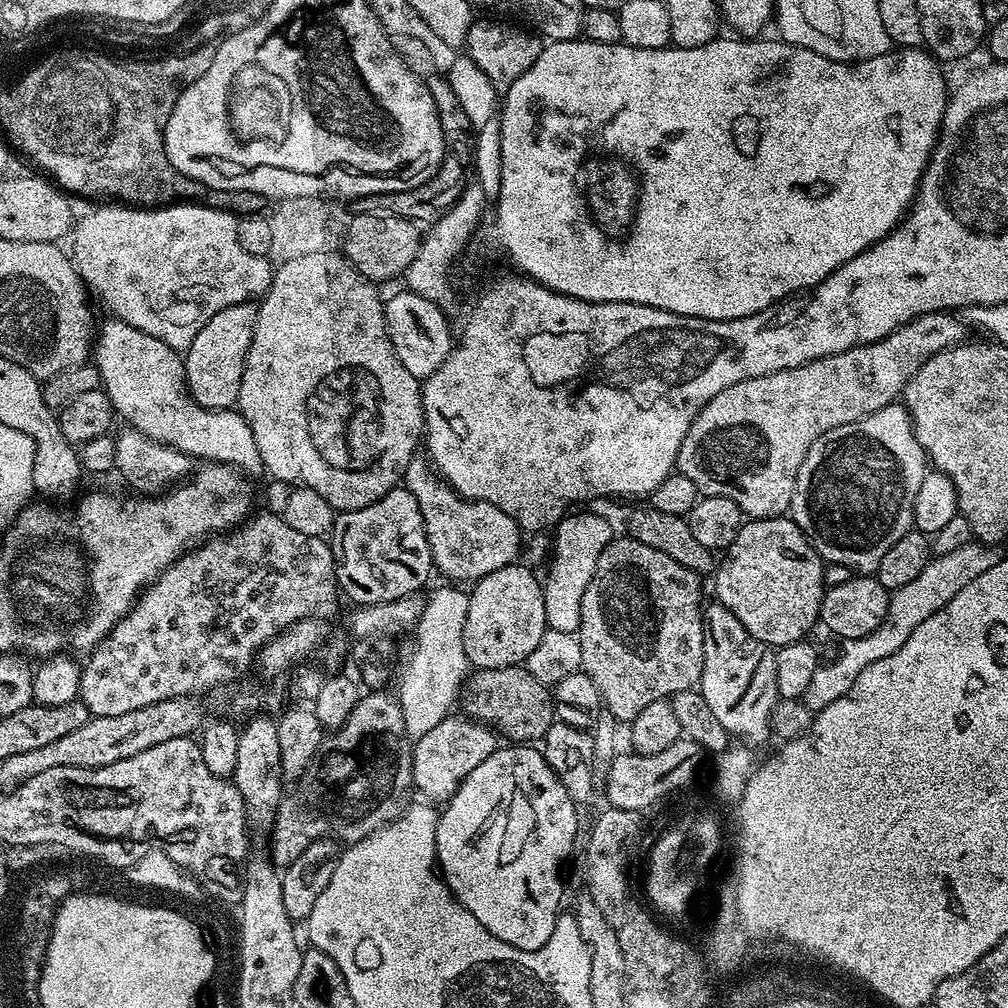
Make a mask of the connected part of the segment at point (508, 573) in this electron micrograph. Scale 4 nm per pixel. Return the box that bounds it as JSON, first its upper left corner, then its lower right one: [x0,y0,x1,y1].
[462,563,548,669]

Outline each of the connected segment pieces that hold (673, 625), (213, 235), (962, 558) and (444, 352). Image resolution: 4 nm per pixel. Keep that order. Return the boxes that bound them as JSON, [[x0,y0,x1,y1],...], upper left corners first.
[[578,538,704,722],[70,202,273,353],[803,542,1002,708],[384,290,454,382]]

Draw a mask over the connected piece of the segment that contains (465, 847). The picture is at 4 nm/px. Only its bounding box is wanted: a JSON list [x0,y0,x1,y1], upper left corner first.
[436,747,578,952]

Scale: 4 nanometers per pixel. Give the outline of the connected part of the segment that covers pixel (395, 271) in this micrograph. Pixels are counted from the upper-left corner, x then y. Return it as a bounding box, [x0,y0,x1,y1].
[348,212,422,282]

